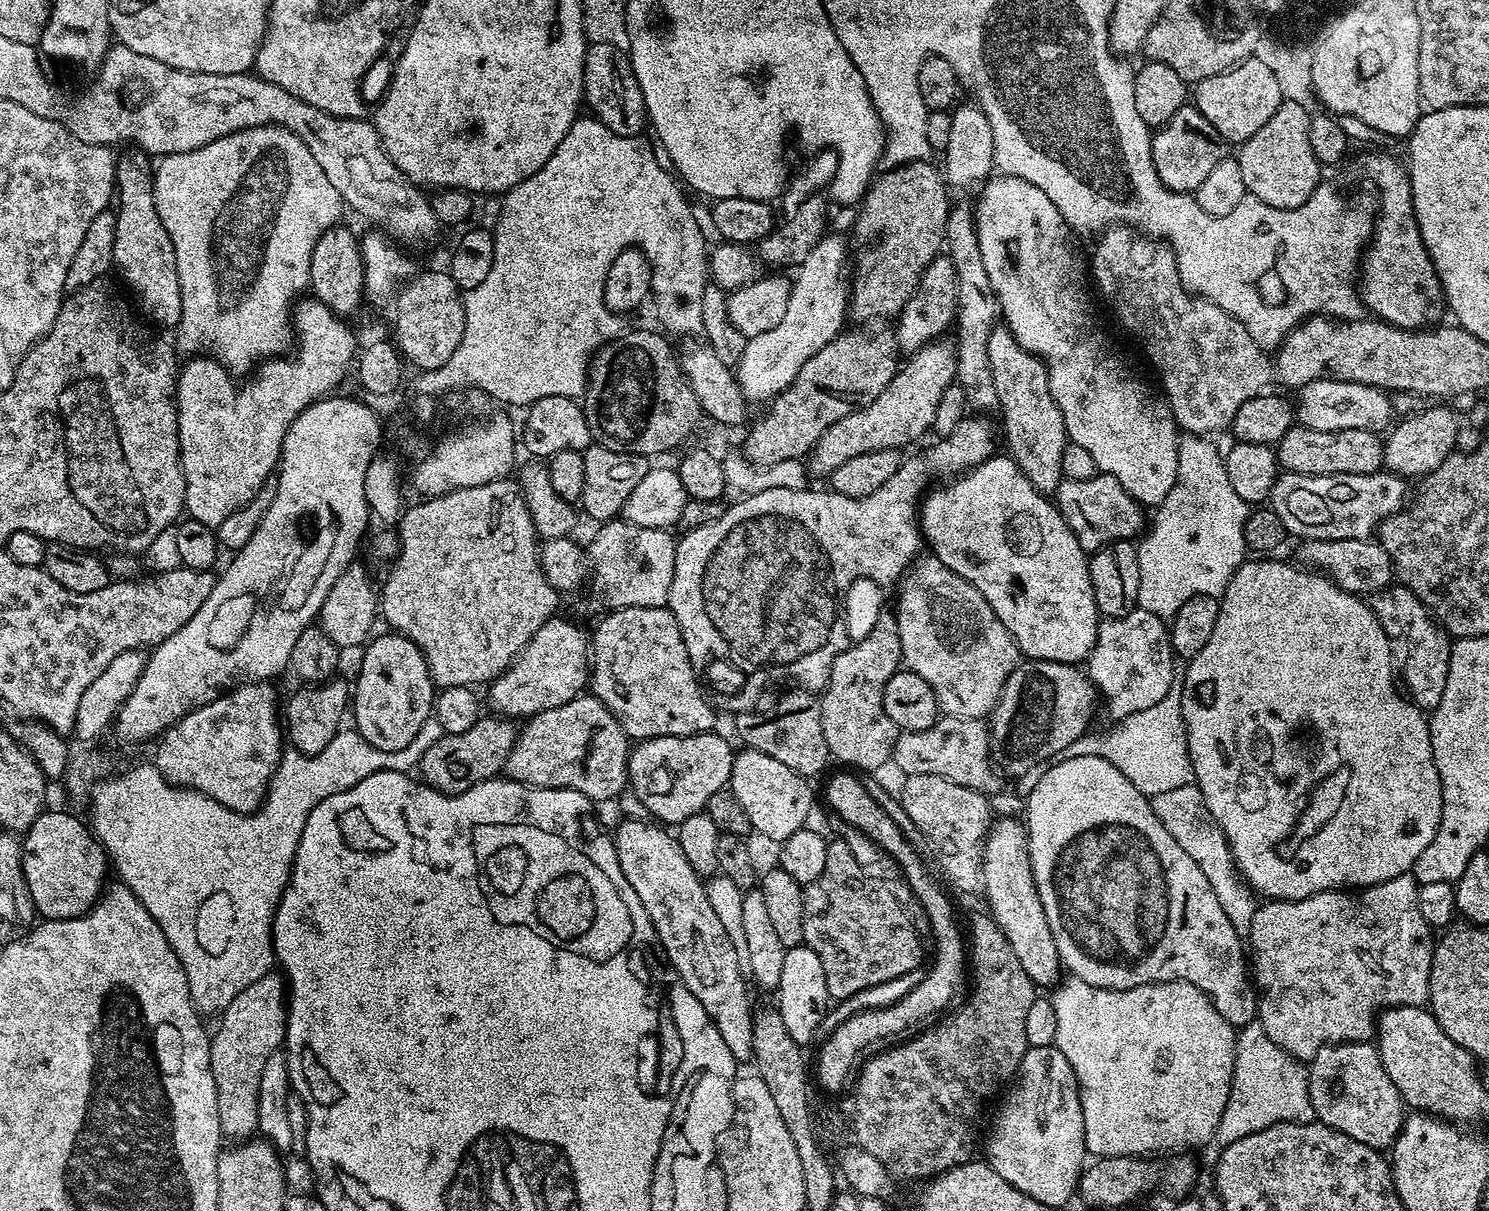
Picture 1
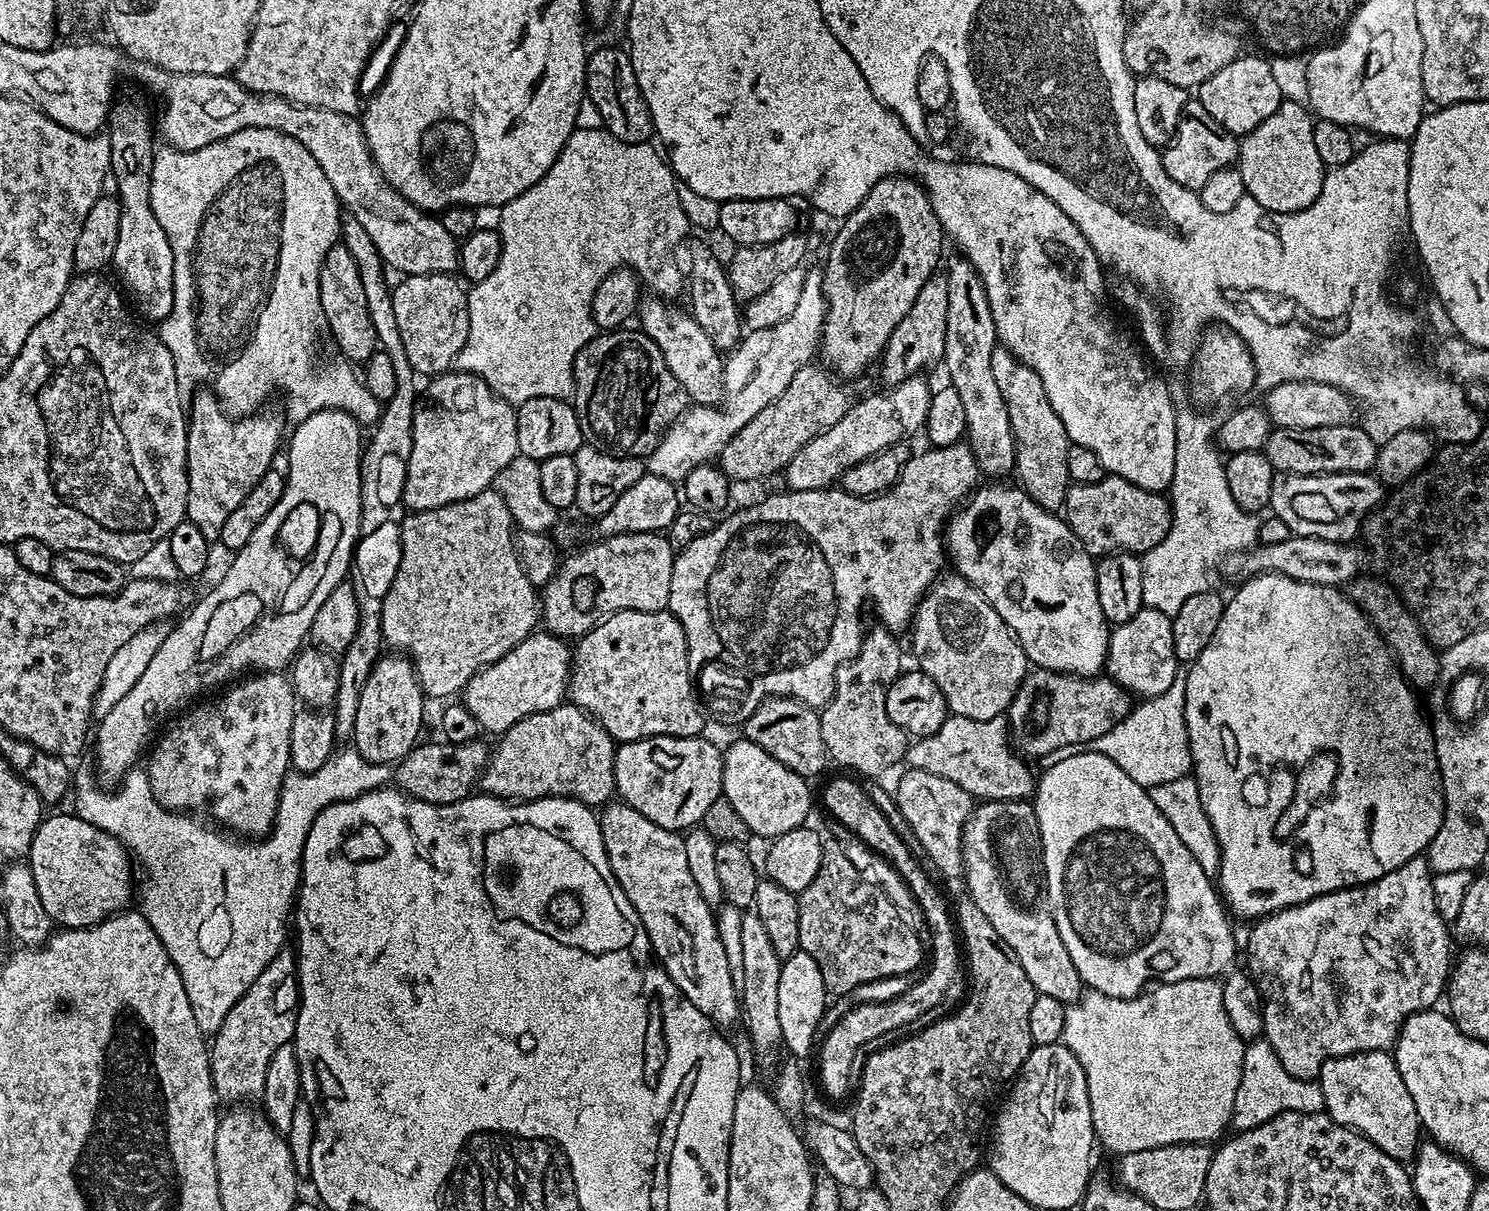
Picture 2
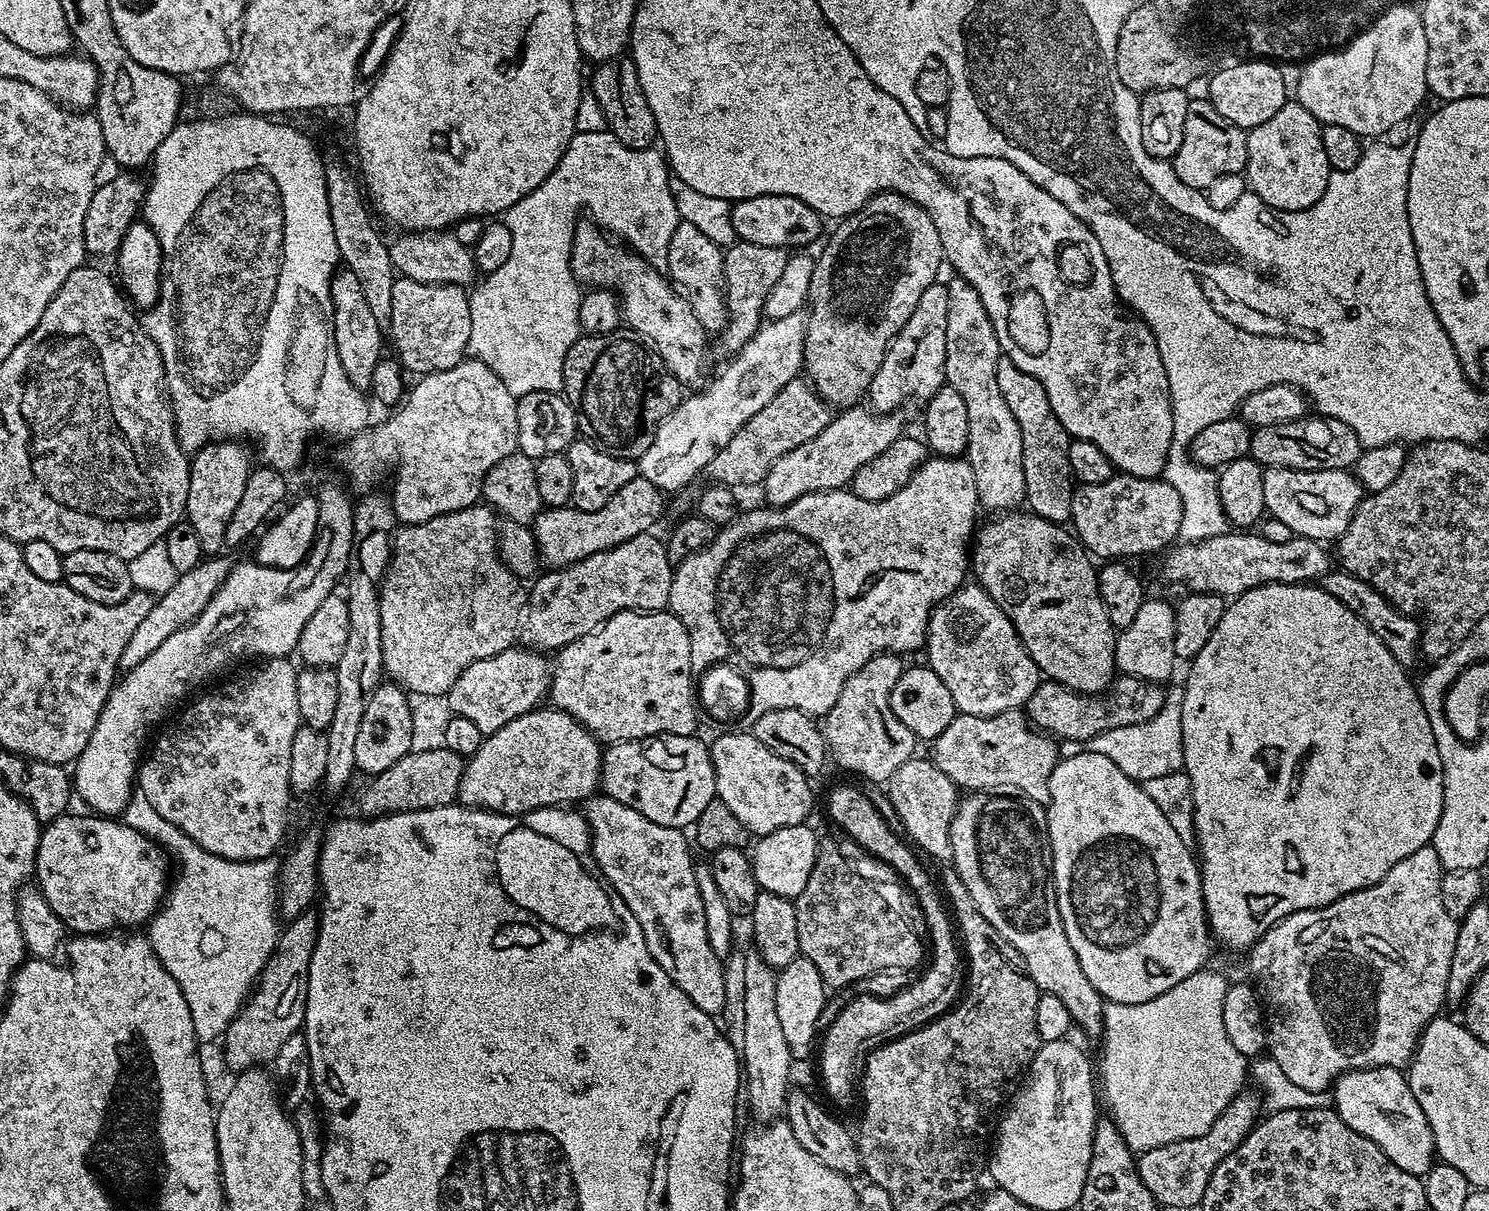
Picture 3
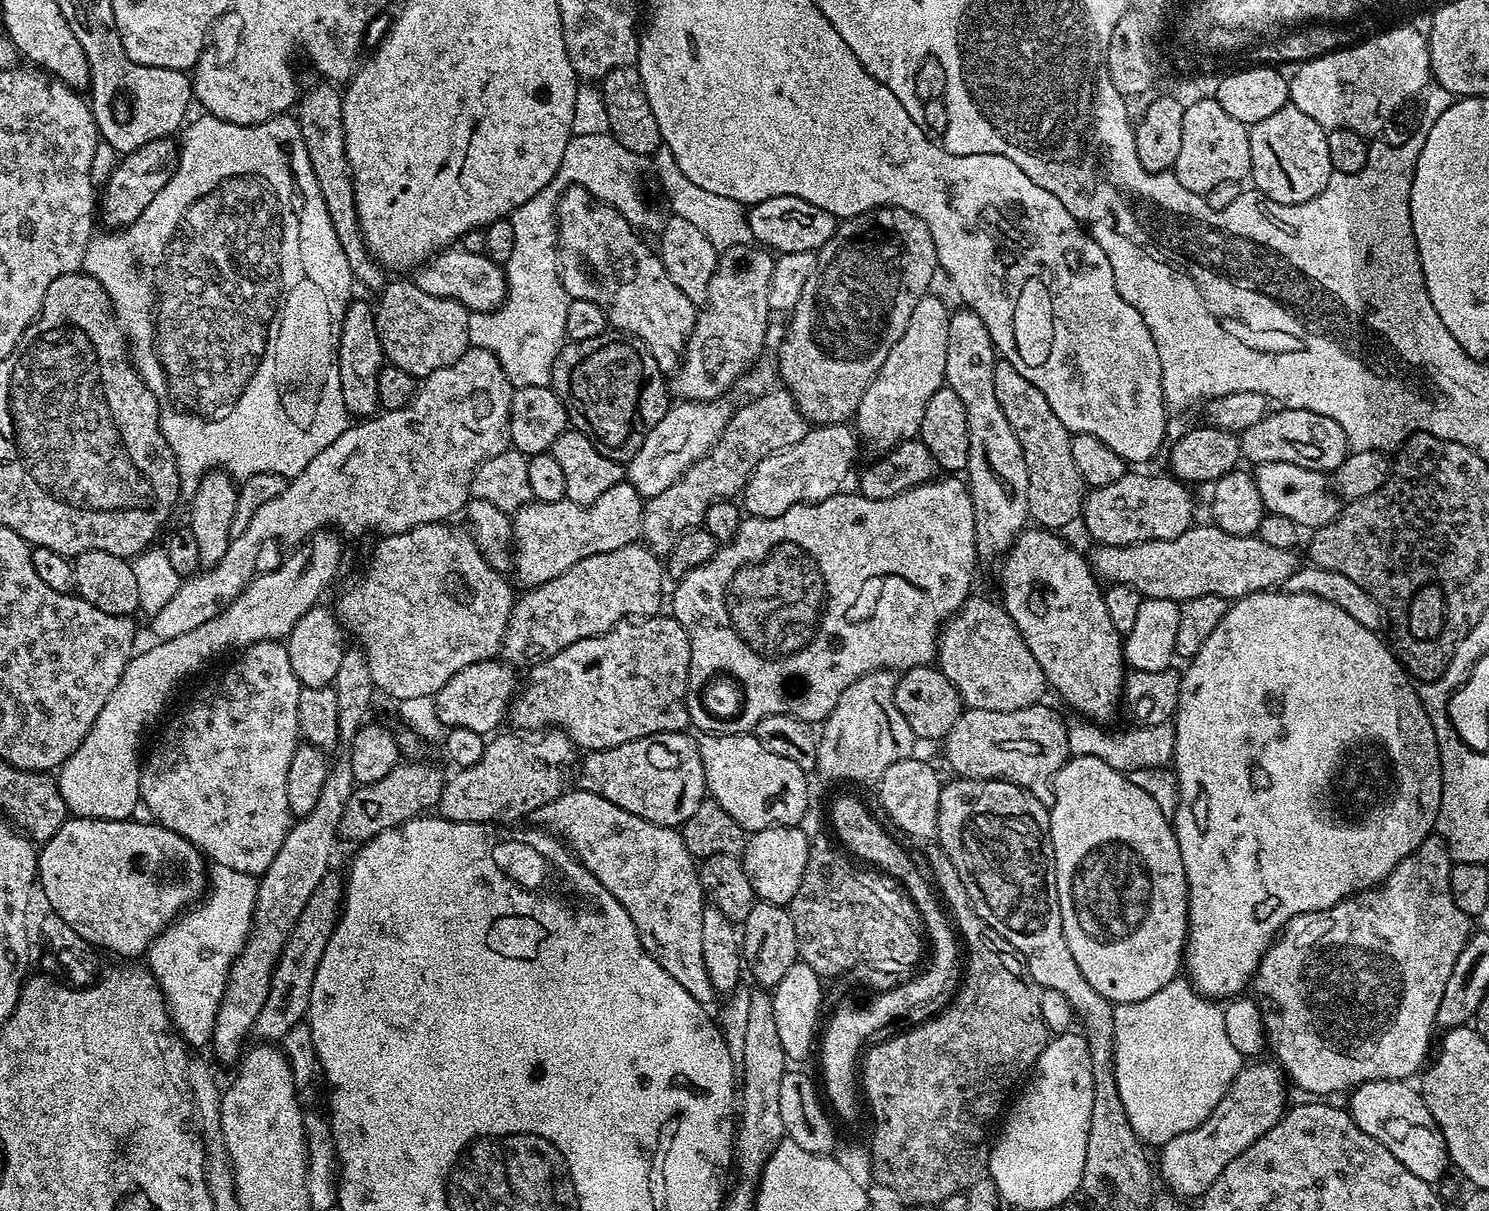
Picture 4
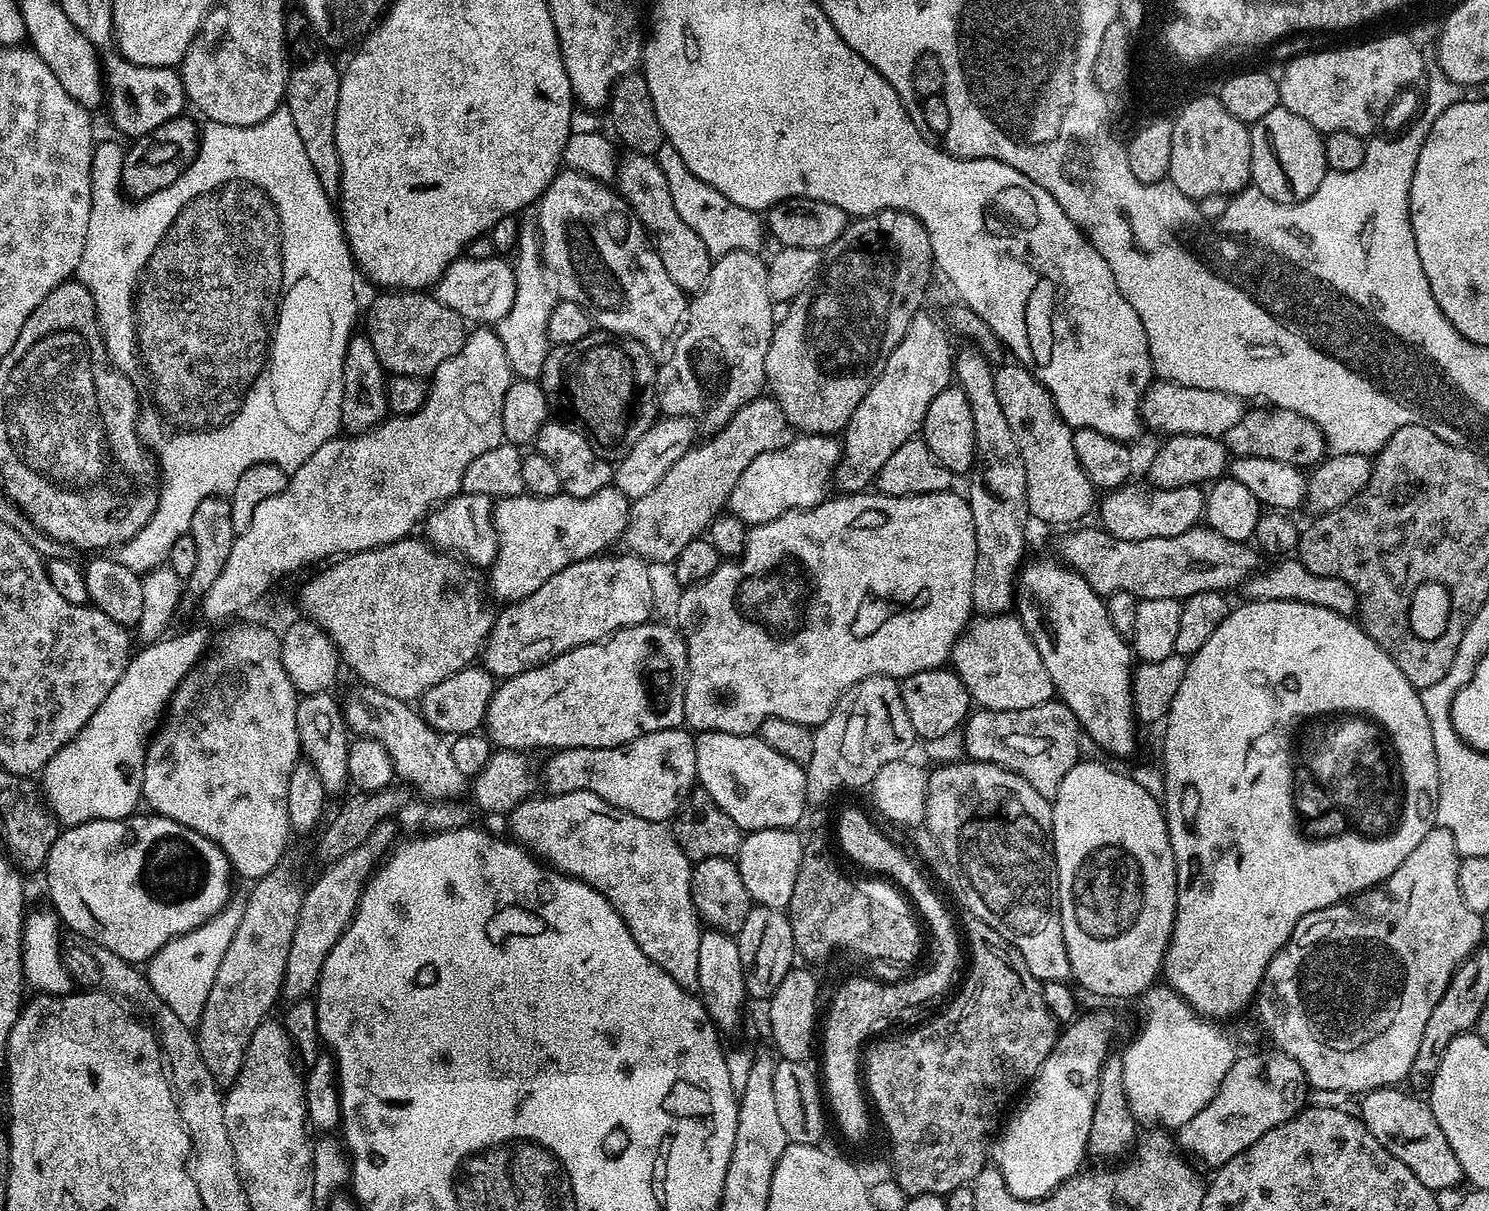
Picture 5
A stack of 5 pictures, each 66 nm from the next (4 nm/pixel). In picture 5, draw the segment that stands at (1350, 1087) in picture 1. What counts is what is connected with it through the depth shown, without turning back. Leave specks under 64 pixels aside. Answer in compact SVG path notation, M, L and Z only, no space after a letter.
M1400 1086L1391 1088L1375 1088L1373 1092L1363 1093L1358 1109L1358 1115L1364 1124L1426 1186L1431 1192L1443 1194L1447 1188L1455 1186L1459 1180L1465 1179L1462 1166L1458 1158L1454 1158L1454 1150L1450 1150L1450 1142L1446 1142L1446 1134L1442 1134L1442 1126L1434 1118L1431 1108L1428 1107L1427 1099L1411 1096Z

